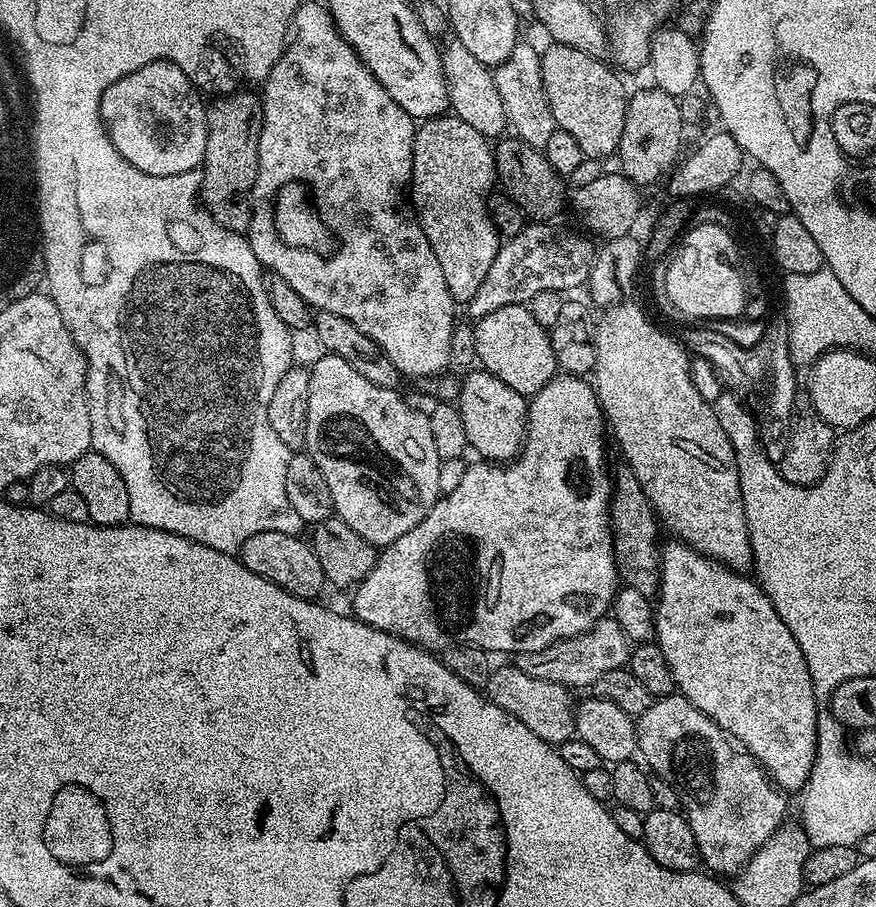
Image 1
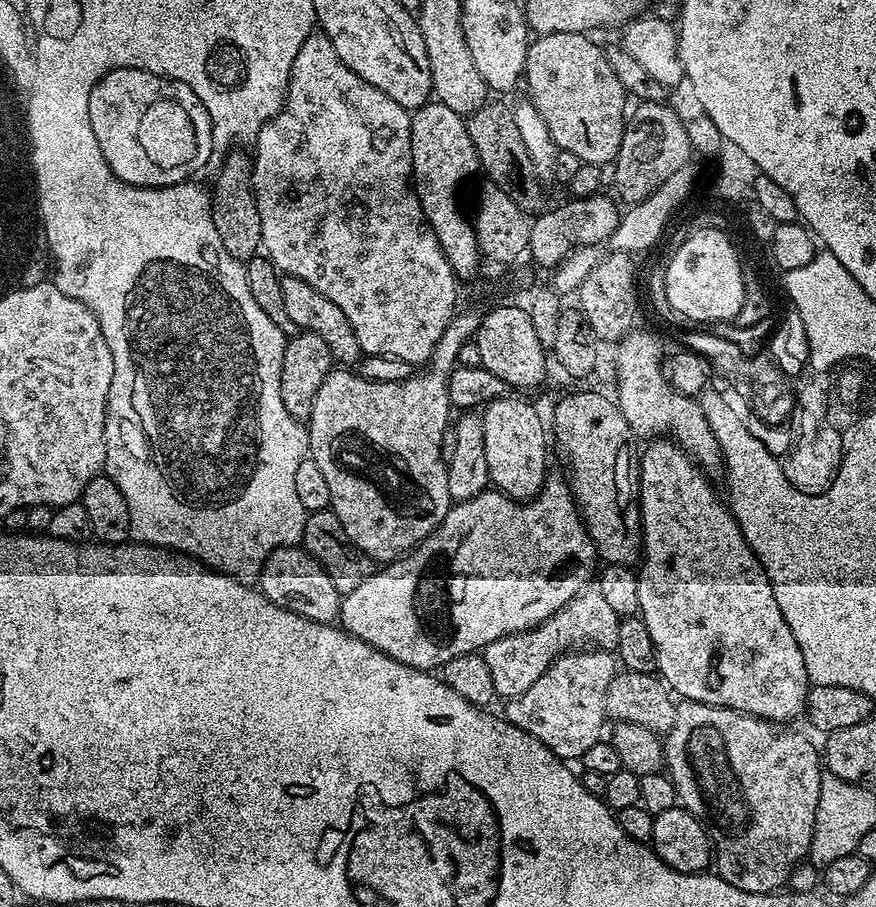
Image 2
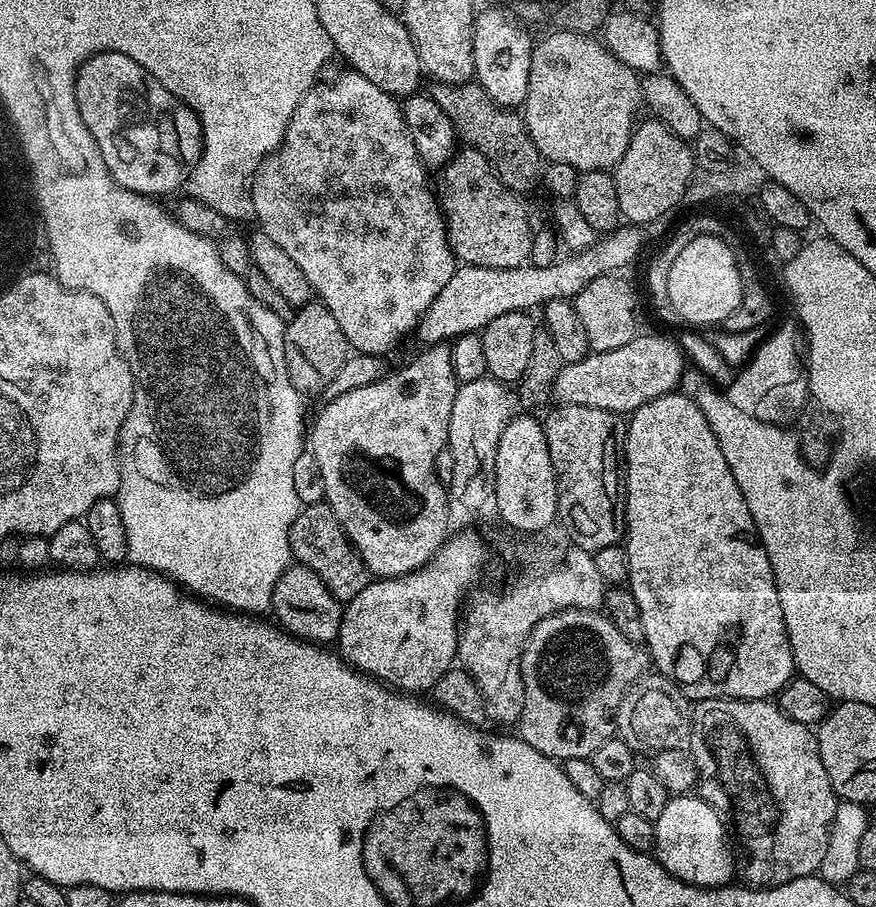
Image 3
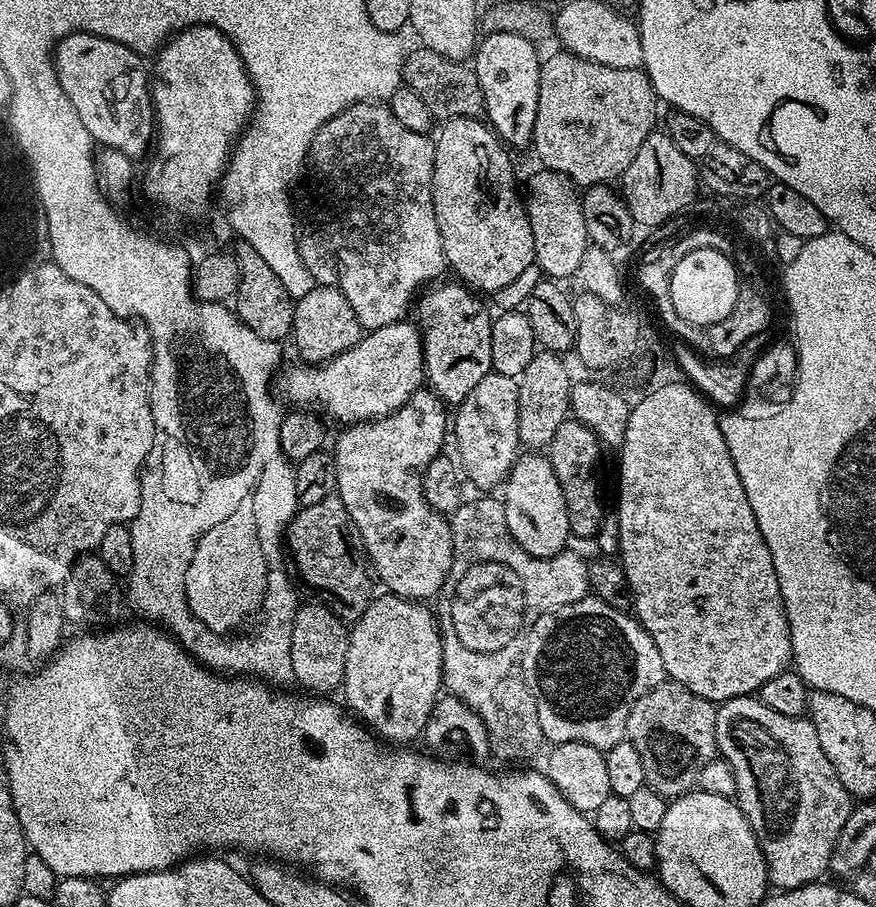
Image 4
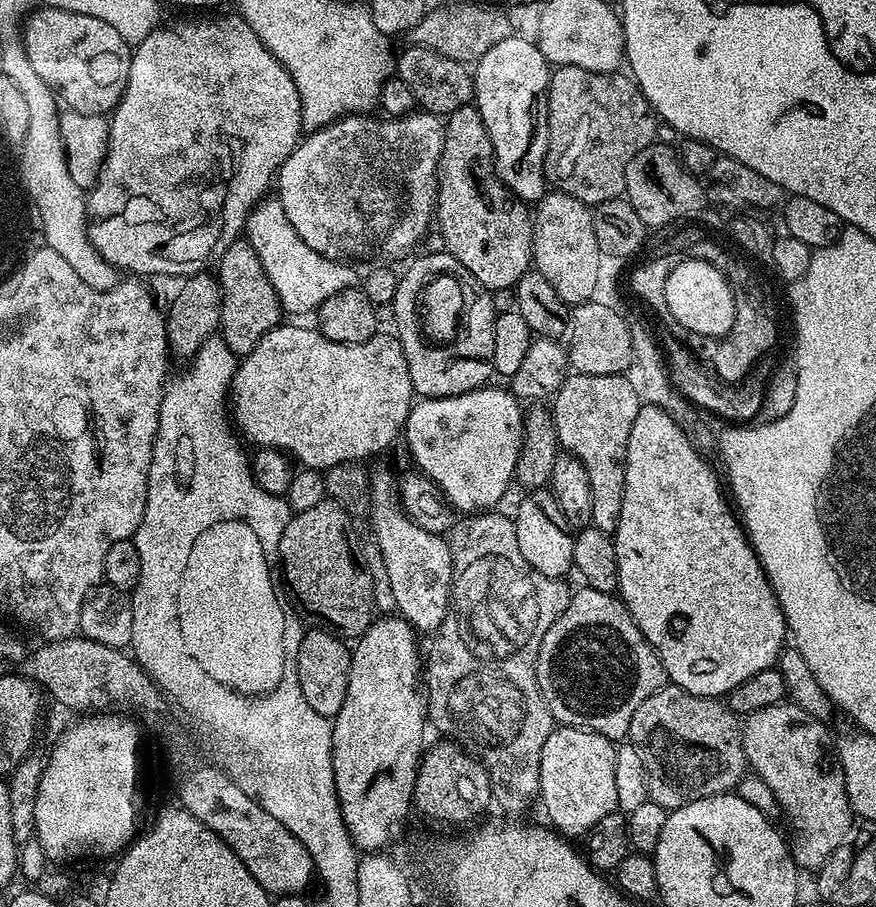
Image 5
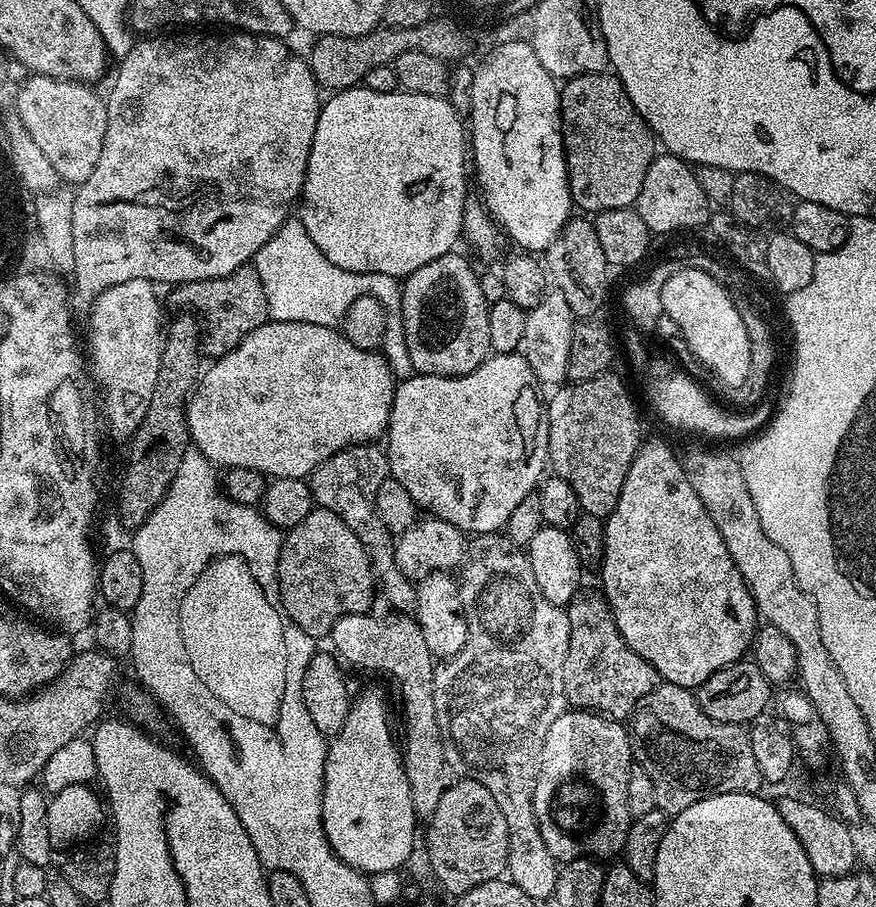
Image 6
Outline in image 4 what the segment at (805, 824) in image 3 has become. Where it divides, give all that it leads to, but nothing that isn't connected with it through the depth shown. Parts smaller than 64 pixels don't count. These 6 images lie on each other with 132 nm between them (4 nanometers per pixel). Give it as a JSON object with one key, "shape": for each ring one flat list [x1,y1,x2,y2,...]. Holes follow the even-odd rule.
{"shape":[[755,695,739,696,723,701,716,709,716,751,730,766,736,783,735,799,750,822,760,843,764,860,768,863,768,883,773,889,787,890,815,884,823,872,829,871,828,863,836,849,838,834,846,826,854,807,853,797,838,782,830,758,818,742,818,730,804,716,787,716,770,710]]}

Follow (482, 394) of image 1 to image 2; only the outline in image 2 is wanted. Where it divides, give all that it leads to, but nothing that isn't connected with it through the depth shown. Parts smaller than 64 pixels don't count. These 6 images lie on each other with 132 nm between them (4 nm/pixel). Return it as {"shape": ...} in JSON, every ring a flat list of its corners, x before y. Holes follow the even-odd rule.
{"shape":[[505,394,497,396,495,400,489,400,482,408,482,442,486,446,486,466,488,467,488,479,505,496,511,496,513,500,521,502,539,492,546,479,544,472,544,432,546,436,546,424,540,421,536,408,519,400,519,395]]}

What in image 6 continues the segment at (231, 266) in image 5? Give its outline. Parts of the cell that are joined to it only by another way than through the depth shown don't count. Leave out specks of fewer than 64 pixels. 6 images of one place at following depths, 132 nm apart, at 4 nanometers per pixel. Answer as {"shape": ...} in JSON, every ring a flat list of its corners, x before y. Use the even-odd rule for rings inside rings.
{"shape":[[252,266,239,268,218,278,181,284,175,292,177,298,188,307,185,309,191,310,202,321,202,348,212,358,225,356,237,348,251,332,267,324,270,319,262,278,258,278]]}

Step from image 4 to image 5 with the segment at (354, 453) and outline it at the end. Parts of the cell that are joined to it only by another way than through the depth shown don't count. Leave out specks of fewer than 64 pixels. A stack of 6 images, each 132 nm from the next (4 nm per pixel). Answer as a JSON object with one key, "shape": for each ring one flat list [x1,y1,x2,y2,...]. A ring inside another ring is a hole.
{"shape":[[380,472,370,480,372,496,371,535,381,552,391,589,397,602,396,612,407,620,417,633,435,633,446,618,451,598,452,562,449,541,438,533,428,533,412,521,400,505,394,476]]}

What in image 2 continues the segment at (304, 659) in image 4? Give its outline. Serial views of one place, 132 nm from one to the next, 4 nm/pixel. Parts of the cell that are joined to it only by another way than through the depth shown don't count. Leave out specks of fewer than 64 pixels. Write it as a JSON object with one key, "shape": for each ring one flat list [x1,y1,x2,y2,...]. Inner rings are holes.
{"shape":[[289,546,276,548,264,560,258,577,259,591,274,606,282,606,302,618,310,618,319,624,331,624,339,617,342,593,334,590,334,582,330,582,330,574,318,566,314,557,305,552,303,547]]}

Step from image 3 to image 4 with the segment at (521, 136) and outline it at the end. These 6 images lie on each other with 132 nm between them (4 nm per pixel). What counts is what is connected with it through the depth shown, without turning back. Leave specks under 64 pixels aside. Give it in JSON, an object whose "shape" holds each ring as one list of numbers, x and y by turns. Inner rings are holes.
{"shape":[[416,46,413,52,411,49,405,55,403,83,414,90,422,102,426,102,437,121,463,116,479,117,484,112,484,95,475,67,459,60,451,60,442,54,434,54,434,50,429,48]]}

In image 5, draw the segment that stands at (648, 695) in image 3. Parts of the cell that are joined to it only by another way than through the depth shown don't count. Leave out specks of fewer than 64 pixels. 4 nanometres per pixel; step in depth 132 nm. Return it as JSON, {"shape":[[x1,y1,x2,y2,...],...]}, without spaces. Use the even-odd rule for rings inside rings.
{"shape":[[675,686,650,694,634,710,627,734,646,762,649,800,671,810,707,796,731,793,749,771,741,731,741,717,719,699,695,696]]}

